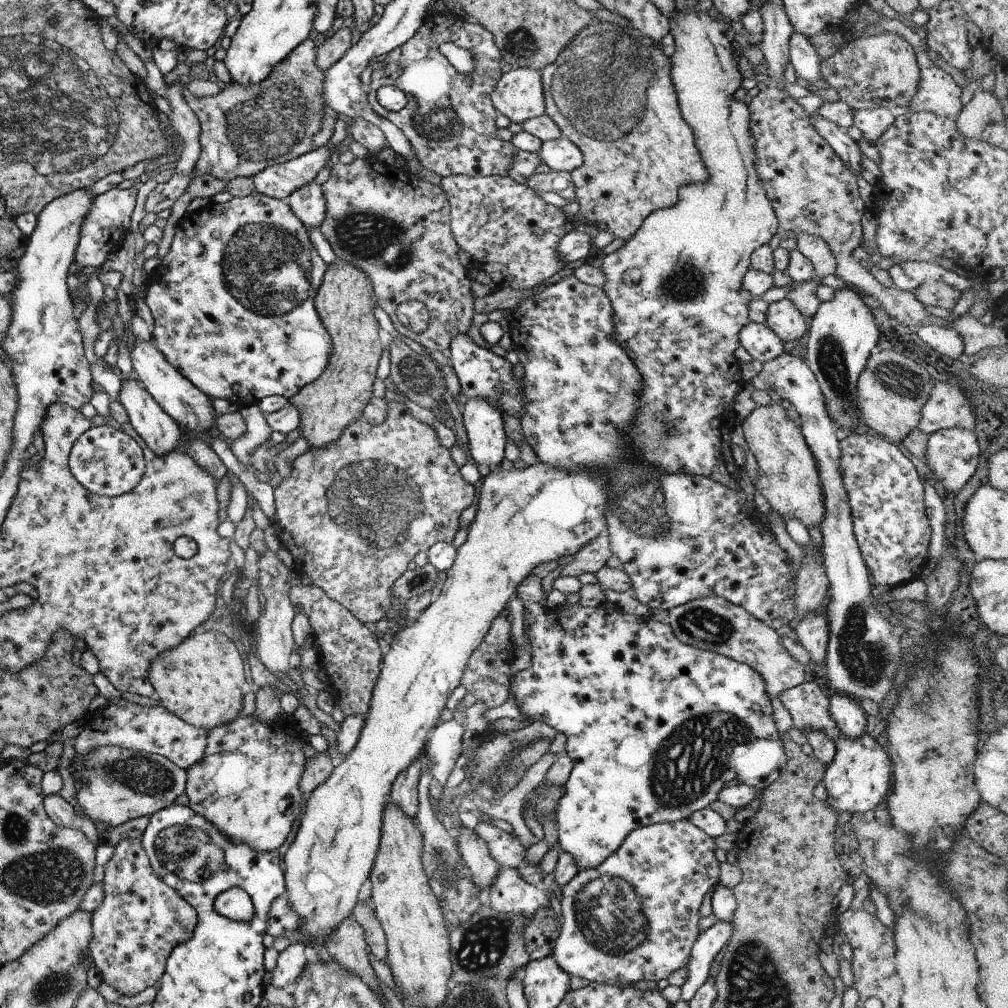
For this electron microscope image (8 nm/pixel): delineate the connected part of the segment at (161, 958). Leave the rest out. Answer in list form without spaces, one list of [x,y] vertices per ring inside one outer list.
[[[139,838],[120,841],[105,867],[102,881],[105,897],[103,903],[91,916],[93,939],[89,946],[89,956],[106,984],[115,988],[120,994],[132,996],[161,980],[166,960],[172,949],[194,936],[198,924],[197,912],[184,897],[164,883],[153,871]]]

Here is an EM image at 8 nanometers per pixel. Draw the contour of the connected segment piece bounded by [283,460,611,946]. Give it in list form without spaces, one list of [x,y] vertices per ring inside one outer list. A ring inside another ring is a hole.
[[[540,460],[535,466],[529,466],[525,470],[514,468],[513,470],[506,471],[498,465],[487,477],[482,478],[482,488],[480,488],[475,519],[470,525],[466,542],[464,542],[462,546],[459,546],[457,550],[454,564],[447,570],[447,579],[439,598],[435,602],[431,602],[431,605],[422,612],[422,616],[420,616],[414,624],[402,628],[400,632],[391,632],[388,634],[390,651],[383,656],[381,671],[378,680],[376,681],[371,701],[369,702],[369,711],[366,714],[365,725],[362,727],[357,745],[347,754],[347,757],[341,765],[333,767],[332,774],[328,777],[328,780],[312,791],[312,796],[310,796],[309,800],[306,802],[306,812],[304,812],[302,821],[300,822],[296,838],[294,838],[294,842],[292,842],[286,854],[284,854],[285,894],[292,910],[299,918],[297,932],[304,939],[311,939],[314,943],[324,946],[323,943],[327,940],[327,936],[338,927],[341,922],[352,917],[355,904],[358,900],[358,892],[360,892],[362,884],[364,884],[370,876],[379,849],[380,837],[382,836],[382,815],[385,804],[390,800],[389,794],[393,789],[394,779],[398,776],[400,771],[407,769],[411,765],[411,762],[423,758],[425,752],[424,744],[426,740],[430,738],[432,730],[442,722],[440,713],[446,708],[446,699],[450,696],[451,692],[461,684],[461,678],[463,677],[463,672],[466,668],[466,664],[468,664],[470,655],[478,648],[478,646],[480,646],[480,644],[482,644],[483,638],[486,636],[492,621],[500,615],[500,612],[503,612],[502,610],[504,610],[504,607],[508,606],[508,602],[514,598],[517,586],[524,578],[532,573],[532,569],[536,568],[539,564],[551,560],[558,560],[564,555],[575,555],[584,544],[590,542],[593,538],[596,538],[601,532],[606,533],[607,522],[605,519],[605,510],[608,508],[608,485],[611,485],[611,483],[607,481],[607,473],[604,473],[603,471],[566,472],[565,470],[558,470],[550,465],[546,465],[545,463],[540,462]]]

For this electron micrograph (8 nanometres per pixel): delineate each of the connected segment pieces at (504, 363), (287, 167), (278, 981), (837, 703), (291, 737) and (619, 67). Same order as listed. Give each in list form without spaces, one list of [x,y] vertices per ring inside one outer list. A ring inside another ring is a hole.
[[[458,333],[452,337],[447,354],[449,364],[458,377],[463,399],[484,399],[495,406],[503,417],[516,414],[522,416],[525,413],[522,380],[514,378],[512,373],[514,364],[510,363],[504,354],[479,346],[467,333]]]
[[[326,144],[291,161],[263,166],[259,173],[251,178],[255,190],[269,197],[286,200],[295,190],[311,183],[318,172],[344,148],[345,144],[339,144],[332,150]]]
[[[291,942],[287,948],[279,952],[277,965],[272,971],[271,984],[284,987],[297,982],[308,962],[304,948],[302,943]]]
[[[830,692],[829,711],[840,732],[850,738],[858,738],[867,732],[868,715],[854,697],[846,693]]]
[[[254,714],[236,717],[212,729],[207,733],[207,745],[200,762],[187,770],[185,792],[189,798],[189,807],[196,814],[205,816],[232,842],[248,843],[260,852],[280,848],[292,830],[292,822],[302,812],[303,792],[299,784],[307,761],[302,751],[307,738],[308,734],[292,718],[265,723]]]
[[[594,19],[563,48],[553,63],[541,70],[541,81],[545,98],[545,113],[558,125],[562,136],[569,138],[583,154],[583,163],[571,172],[571,177],[575,186],[575,200],[580,205],[580,216],[589,225],[604,227],[613,232],[615,238],[628,240],[651,212],[676,204],[679,186],[704,182],[708,178],[708,171],[695,145],[692,129],[682,118],[679,109],[675,86],[671,81],[671,53],[667,53],[666,48],[657,45],[657,42],[648,35],[642,35],[632,24],[622,27],[620,24]]]

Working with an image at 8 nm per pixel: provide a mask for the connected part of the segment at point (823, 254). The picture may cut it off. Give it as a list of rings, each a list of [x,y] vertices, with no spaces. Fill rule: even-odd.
[[[805,232],[793,236],[797,240],[798,251],[812,262],[816,276],[823,278],[835,274],[838,264],[836,257],[822,238]]]

